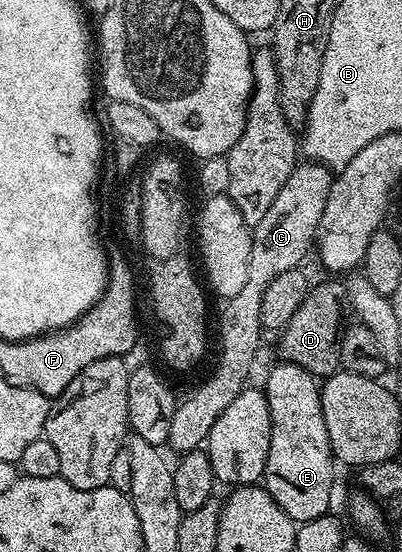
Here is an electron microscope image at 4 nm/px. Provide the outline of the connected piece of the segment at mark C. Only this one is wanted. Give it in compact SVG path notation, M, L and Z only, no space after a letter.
M298 163L291 177L287 178L282 189L275 196L274 202L271 202L270 209L253 226L250 262L247 266L247 282L244 283L243 290L240 290L239 294L221 304L223 305L221 308L221 357L217 360L217 369L202 382L198 392L191 393L186 400L182 399L178 403L175 418L171 418L168 447L174 448L177 454L198 451L208 441L211 426L215 426L215 418L219 418L219 414L223 414L223 410L227 410L227 406L231 406L231 401L250 383L249 371L252 370L253 363L257 360L257 351L261 348L261 335L263 335L261 327L263 294L267 290L267 286L271 286L271 282L275 282L275 278L279 278L279 274L292 268L300 269L304 265L305 255L308 252L310 255L317 239L319 222L323 218L323 206L327 206L327 194L331 190L334 179L334 173L323 164Z

